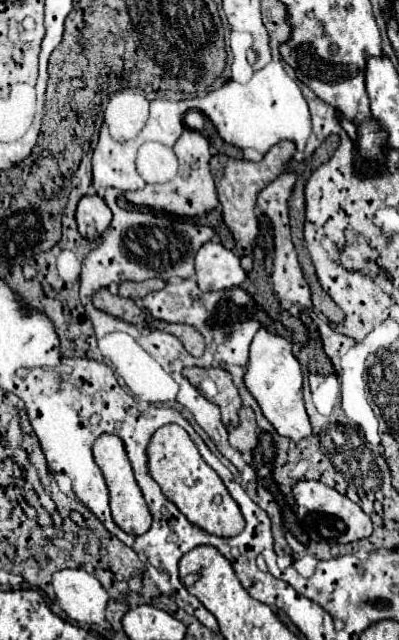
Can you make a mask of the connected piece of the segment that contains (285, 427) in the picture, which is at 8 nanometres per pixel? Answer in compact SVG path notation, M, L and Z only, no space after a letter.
M260 329L250 345L250 361L244 375L244 383L252 397L258 401L262 415L272 423L272 427L292 441L300 441L312 433L310 421L302 401L302 371L300 363L292 353L292 343L270 335L266 329Z

